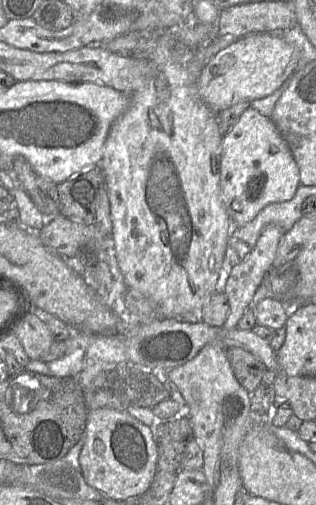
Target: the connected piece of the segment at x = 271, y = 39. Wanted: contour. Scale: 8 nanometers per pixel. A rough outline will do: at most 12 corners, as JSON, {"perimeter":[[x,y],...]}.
{"perimeter":[[242,36],[203,68],[215,113],[263,98],[296,73],[284,36]]}

